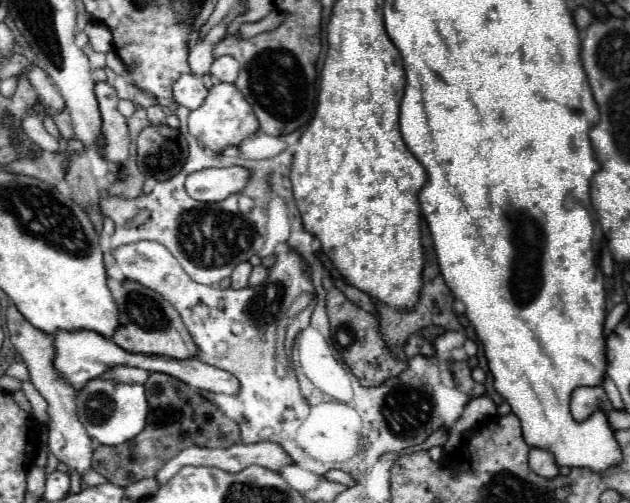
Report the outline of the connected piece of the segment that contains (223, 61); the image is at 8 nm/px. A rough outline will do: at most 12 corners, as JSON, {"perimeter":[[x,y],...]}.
{"perimeter":[[232,56],[214,60],[210,74],[234,82],[240,64]]}

